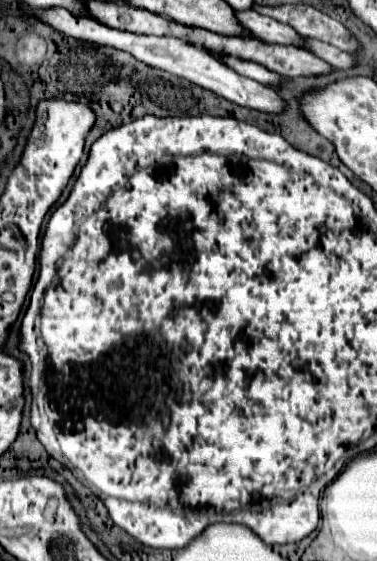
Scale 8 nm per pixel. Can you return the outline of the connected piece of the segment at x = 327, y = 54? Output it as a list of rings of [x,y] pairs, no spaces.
[[[303,36],[301,48],[305,48],[307,52],[315,54],[317,58],[325,60],[327,64],[331,64],[331,66],[335,66],[335,68],[349,68],[349,66],[353,64],[353,58],[351,58],[351,54],[347,54],[347,52],[341,52],[339,48],[335,48],[335,46],[329,46],[329,44],[325,44],[325,42],[317,40],[317,38],[307,38],[307,36]]]

